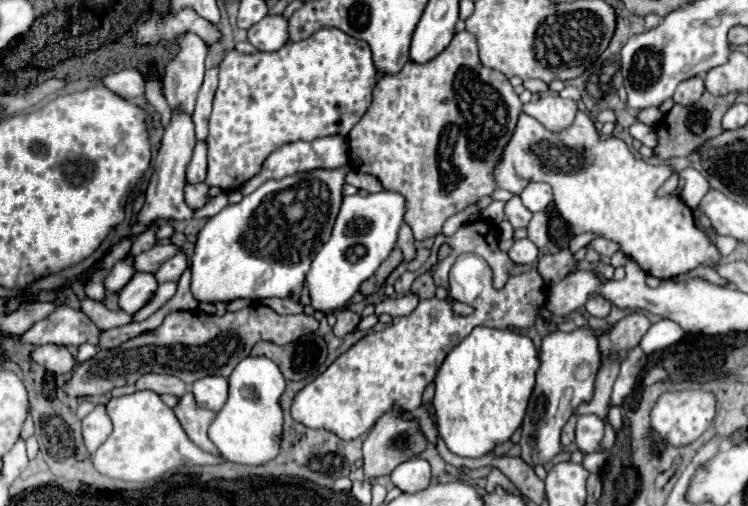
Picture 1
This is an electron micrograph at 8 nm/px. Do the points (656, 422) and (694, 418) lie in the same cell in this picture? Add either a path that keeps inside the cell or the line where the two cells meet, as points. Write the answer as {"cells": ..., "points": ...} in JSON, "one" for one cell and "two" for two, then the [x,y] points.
{"cells":"one","points":[[671,422],[679,413]]}

